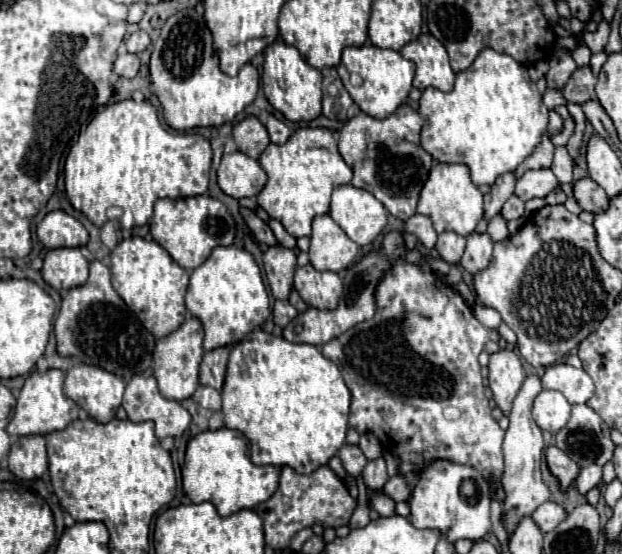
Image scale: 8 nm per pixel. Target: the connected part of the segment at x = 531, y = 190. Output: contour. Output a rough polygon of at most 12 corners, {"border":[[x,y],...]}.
{"border":[[550,168],[526,170],[516,184],[524,202],[558,186]]}

